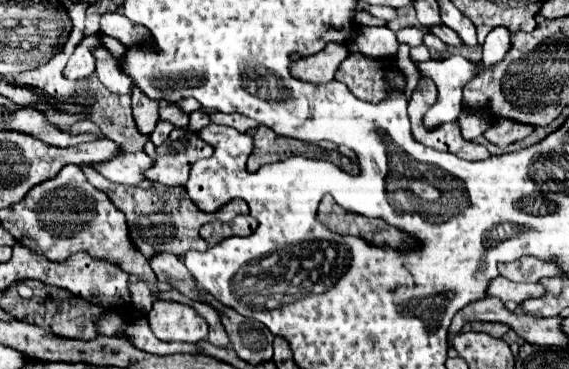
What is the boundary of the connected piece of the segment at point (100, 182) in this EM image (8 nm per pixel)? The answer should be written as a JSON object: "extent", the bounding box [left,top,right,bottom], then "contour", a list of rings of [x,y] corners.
{"extent":[81,165,217,259],"contour":[[[89,165],[81,167],[87,181],[103,191],[109,201],[125,213],[129,235],[133,245],[151,259],[159,253],[173,253],[177,257],[183,257],[187,251],[205,251],[209,245],[201,239],[199,227],[217,219],[215,213],[203,213],[195,207],[195,203],[189,199],[185,187],[161,187],[153,181],[141,181],[137,185],[119,185],[113,181],[107,181],[103,175],[97,175],[97,171]]]}

